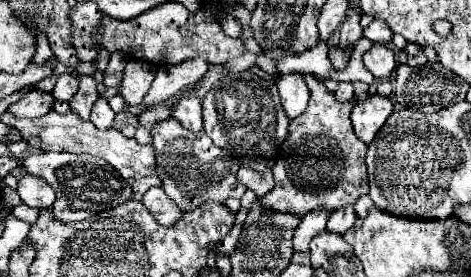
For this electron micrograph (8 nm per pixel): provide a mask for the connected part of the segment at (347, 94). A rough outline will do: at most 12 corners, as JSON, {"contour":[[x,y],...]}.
{"contour":[[341,82],[335,98],[337,102],[351,102],[353,84]]}

